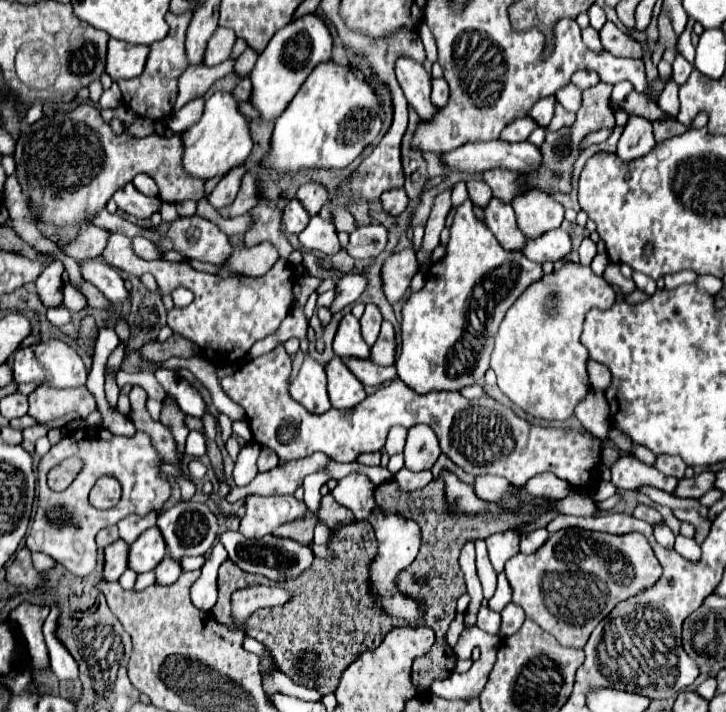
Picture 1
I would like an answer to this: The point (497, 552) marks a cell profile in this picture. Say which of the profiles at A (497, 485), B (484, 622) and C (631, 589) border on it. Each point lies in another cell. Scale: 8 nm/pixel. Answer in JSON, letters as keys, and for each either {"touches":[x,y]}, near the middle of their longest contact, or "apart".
{"A":"apart","B":"apart","C":{"touches":[508,560]}}

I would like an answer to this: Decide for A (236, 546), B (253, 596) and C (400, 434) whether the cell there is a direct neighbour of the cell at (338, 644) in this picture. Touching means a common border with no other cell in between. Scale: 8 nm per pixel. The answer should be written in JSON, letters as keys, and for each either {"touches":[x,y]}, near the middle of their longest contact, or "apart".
{"A":{"touches":[301,574]},"B":{"touches":[274,606]},"C":"apart"}

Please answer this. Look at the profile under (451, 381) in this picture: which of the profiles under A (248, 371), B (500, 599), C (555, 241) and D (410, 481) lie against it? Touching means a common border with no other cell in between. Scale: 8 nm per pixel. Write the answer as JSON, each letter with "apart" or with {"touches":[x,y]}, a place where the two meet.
{"A":{"touches":[427,392]},"B":"apart","C":{"touches":[530,259]},"D":"apart"}

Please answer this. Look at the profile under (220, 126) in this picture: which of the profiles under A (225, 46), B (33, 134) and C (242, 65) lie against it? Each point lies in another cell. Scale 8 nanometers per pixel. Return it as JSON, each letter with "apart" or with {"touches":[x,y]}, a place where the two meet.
{"A":"apart","B":{"touches":[181,162]},"C":"apart"}

